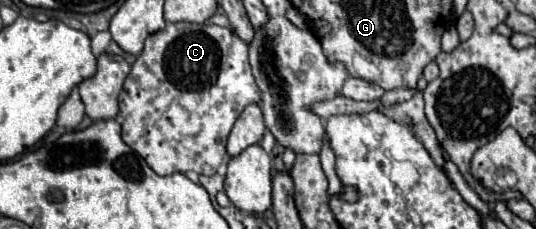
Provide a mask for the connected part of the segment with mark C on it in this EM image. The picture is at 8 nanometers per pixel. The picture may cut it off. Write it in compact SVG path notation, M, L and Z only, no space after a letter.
M176 22L176 24L168 24L162 32L156 32L156 34L150 34L146 38L146 44L144 44L144 50L142 54L136 58L136 62L132 64L132 70L124 82L124 88L120 92L120 114L124 118L122 122L122 140L134 150L138 152L146 164L160 176L168 176L168 174L174 174L174 172L188 172L188 170L194 170L198 174L204 174L204 176L212 176L216 174L216 168L220 166L220 162L226 158L226 140L228 140L228 134L236 122L236 118L242 114L242 110L250 104L260 104L262 102L262 92L258 90L256 86L256 80L250 72L250 62L248 62L248 46L230 30L230 28L220 28L220 26L214 26L210 22L202 22L202 24L190 24L190 22Z

